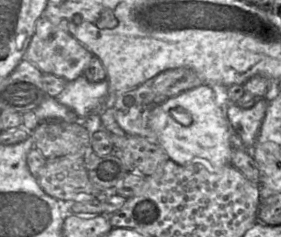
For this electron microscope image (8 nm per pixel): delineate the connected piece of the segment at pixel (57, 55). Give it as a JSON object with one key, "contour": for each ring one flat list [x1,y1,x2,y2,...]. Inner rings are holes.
{"contour":[[45,17,37,20,34,34,24,54,24,59,32,63,42,74,52,74,67,82,82,75,92,57,92,53,67,31,54,25]]}

